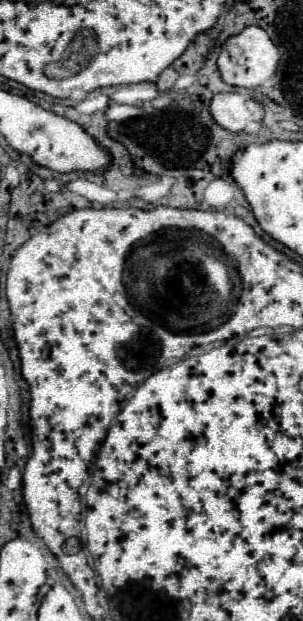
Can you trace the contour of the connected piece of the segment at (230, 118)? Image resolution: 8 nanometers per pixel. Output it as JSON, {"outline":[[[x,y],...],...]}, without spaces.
{"outline":[[[219,93],[213,97],[209,109],[213,119],[229,131],[243,131],[247,123],[259,123],[265,115],[261,103],[241,93]]]}

